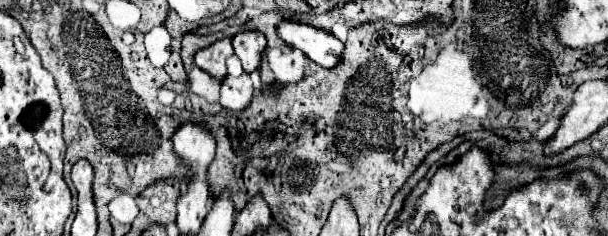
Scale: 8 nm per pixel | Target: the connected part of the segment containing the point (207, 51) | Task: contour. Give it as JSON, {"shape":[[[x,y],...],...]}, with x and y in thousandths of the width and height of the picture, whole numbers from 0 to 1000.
{"shape":[[[367,161],[357,169],[354,186],[347,186],[344,203],[334,203],[321,229],[321,280],[337,297],[344,322],[350,322],[354,339],[367,347],[373,322],[373,288],[370,288],[370,254],[383,237],[383,195],[380,169]]]}

